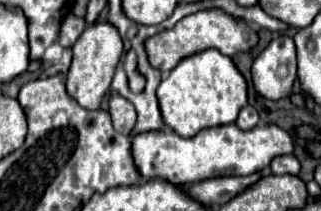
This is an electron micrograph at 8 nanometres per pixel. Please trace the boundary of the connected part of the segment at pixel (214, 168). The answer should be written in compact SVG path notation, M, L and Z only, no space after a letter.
M228 123L204 129L190 139L184 139L176 133L166 133L166 129L142 133L132 139L132 153L142 177L160 177L180 185L222 175L264 173L268 171L274 157L294 153L294 139L278 125L256 125L254 129L242 131L236 123Z

